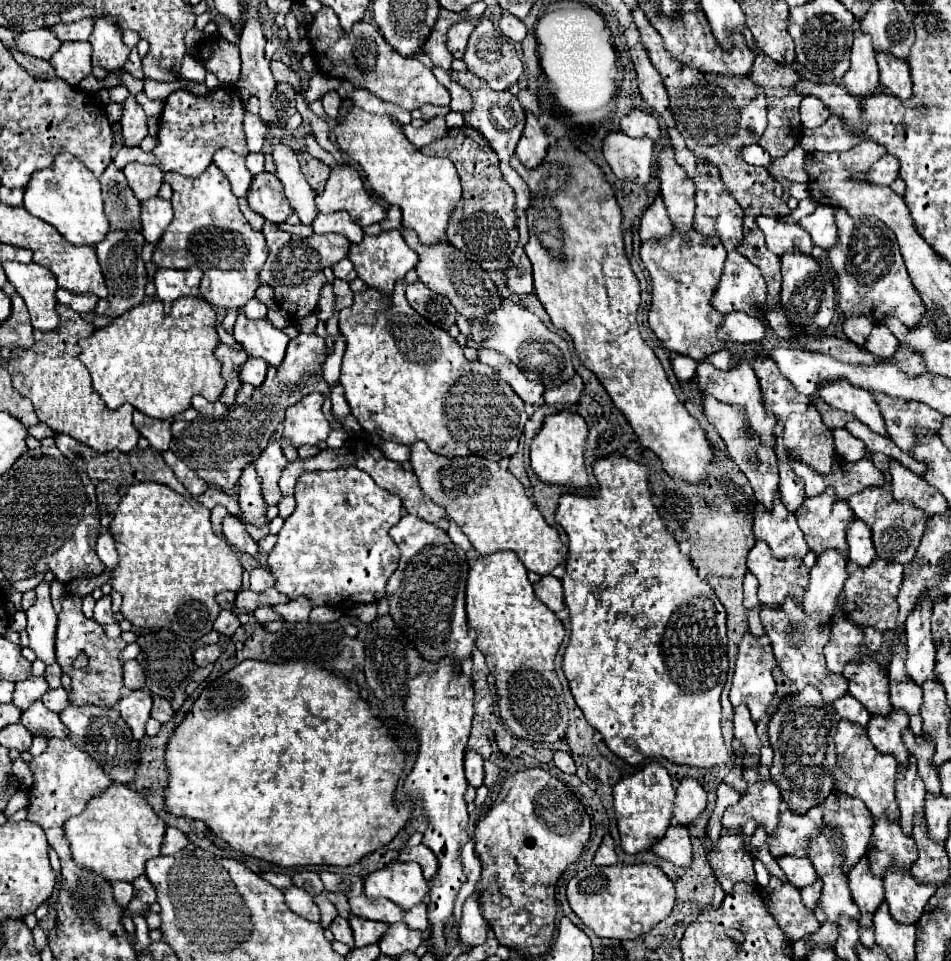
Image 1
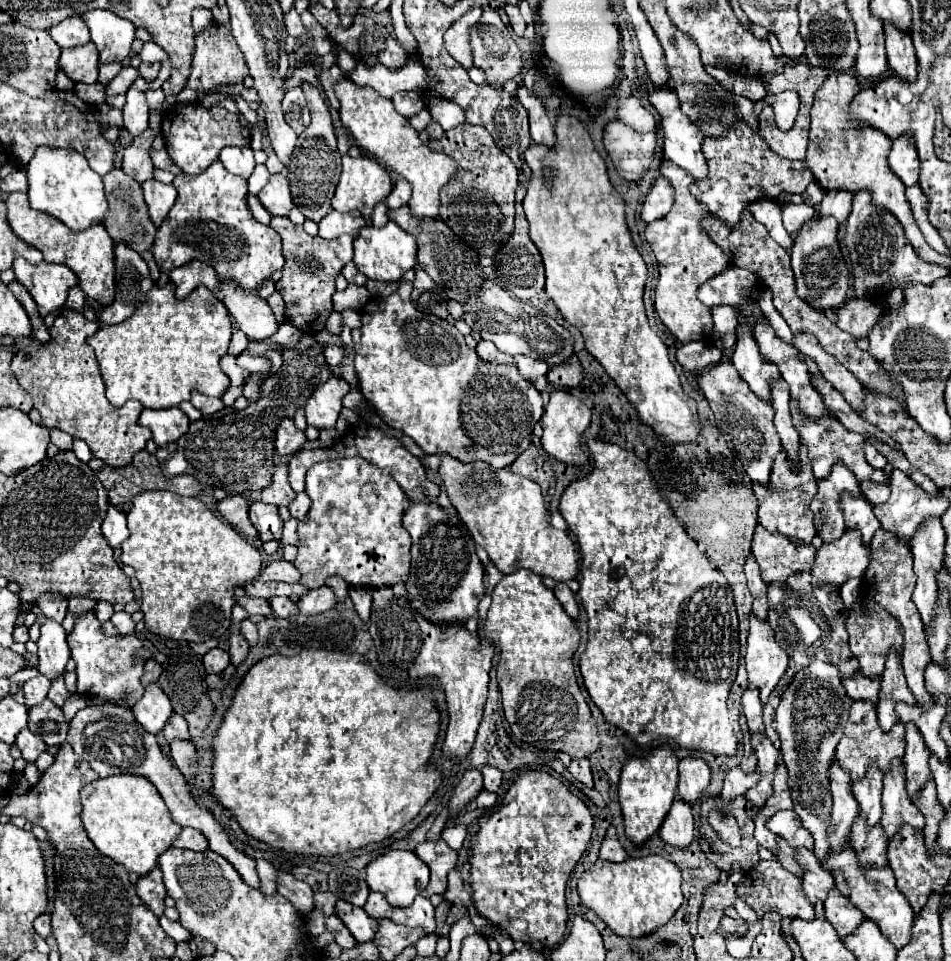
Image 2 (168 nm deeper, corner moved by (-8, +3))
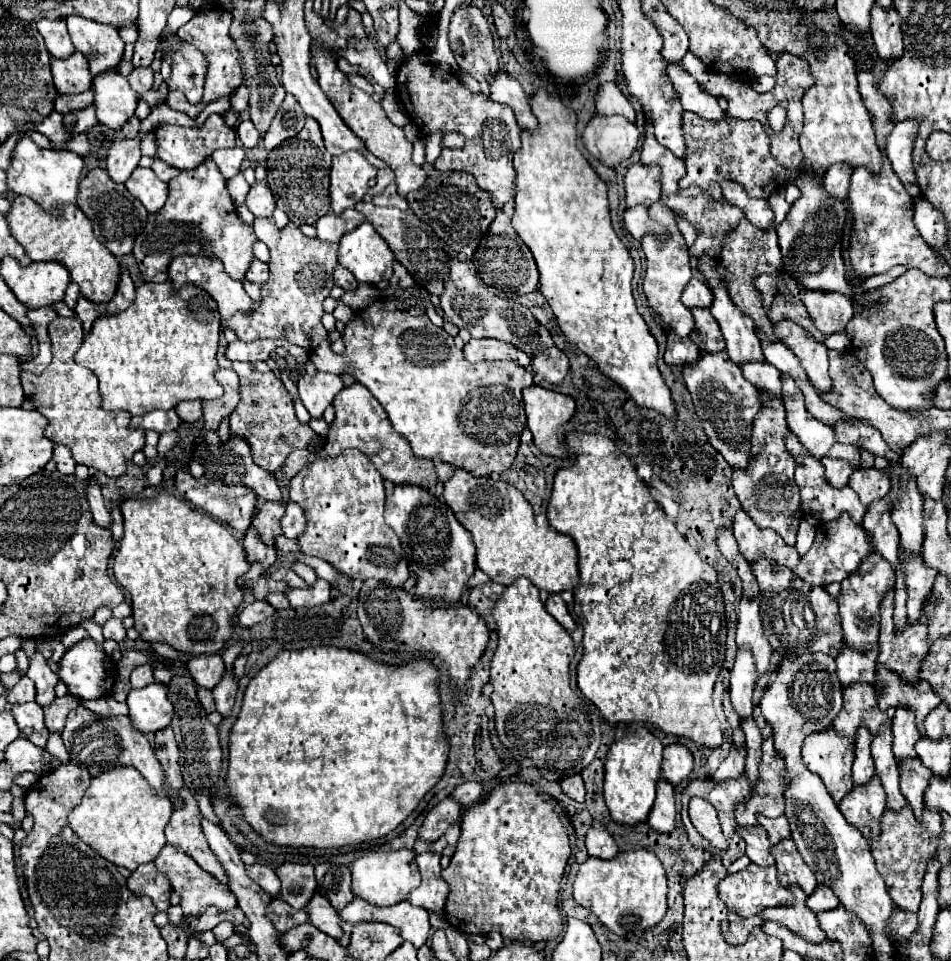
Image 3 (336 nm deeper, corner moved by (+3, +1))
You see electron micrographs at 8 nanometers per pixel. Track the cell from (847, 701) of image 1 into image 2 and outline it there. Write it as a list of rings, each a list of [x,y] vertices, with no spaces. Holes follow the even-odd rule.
[[[856,673],[850,679],[842,679],[842,685],[852,701],[870,701],[872,705],[878,705],[878,691],[880,681],[862,677],[862,673]]]

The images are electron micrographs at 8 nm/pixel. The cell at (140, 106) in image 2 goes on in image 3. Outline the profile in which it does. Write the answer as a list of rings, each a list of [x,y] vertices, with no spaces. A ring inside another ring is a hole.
[[[105,71],[93,79],[95,113],[99,123],[121,129],[137,107],[137,95],[119,71]]]

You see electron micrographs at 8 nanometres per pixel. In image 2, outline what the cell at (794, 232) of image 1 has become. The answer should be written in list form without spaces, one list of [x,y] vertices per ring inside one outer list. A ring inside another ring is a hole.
[[[758,199],[754,203],[748,205],[748,209],[752,211],[752,215],[762,223],[766,225],[770,237],[782,245],[784,249],[790,249],[794,245],[794,235],[790,235],[784,225],[782,225],[782,213],[780,213],[780,207],[774,205],[772,199]]]

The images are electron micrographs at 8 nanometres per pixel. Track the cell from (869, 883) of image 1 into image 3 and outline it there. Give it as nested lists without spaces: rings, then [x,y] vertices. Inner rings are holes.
[[[875,775],[867,787],[853,787],[839,803],[839,809],[851,825],[873,841],[879,835],[879,819],[885,811],[885,795],[879,777]]]

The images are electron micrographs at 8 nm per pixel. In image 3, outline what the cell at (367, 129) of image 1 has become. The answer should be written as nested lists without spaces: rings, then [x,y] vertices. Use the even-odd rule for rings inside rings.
[[[313,47],[313,53],[311,53],[311,63],[315,65],[317,73],[319,73],[319,85],[323,89],[323,93],[329,97],[329,101],[333,103],[333,107],[337,109],[337,113],[341,115],[341,119],[347,123],[347,127],[357,135],[361,137],[365,143],[367,143],[367,149],[379,157],[381,161],[385,161],[393,173],[395,173],[395,183],[397,183],[397,191],[399,195],[407,195],[411,191],[417,191],[425,179],[427,179],[427,173],[417,167],[413,161],[411,161],[411,151],[413,151],[413,145],[405,139],[405,133],[401,127],[395,127],[389,117],[385,115],[385,111],[381,109],[381,105],[371,97],[367,95],[365,91],[353,87],[347,79],[347,75],[337,67],[337,61],[335,57],[323,49],[323,47]]]

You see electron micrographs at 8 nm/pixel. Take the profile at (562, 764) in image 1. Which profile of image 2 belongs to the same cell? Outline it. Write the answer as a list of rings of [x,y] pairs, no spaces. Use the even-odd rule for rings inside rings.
[[[582,757],[582,759],[578,759],[578,761],[572,761],[566,769],[572,773],[572,777],[574,777],[576,781],[592,787],[592,773],[590,773],[590,763],[588,763],[588,759]]]

